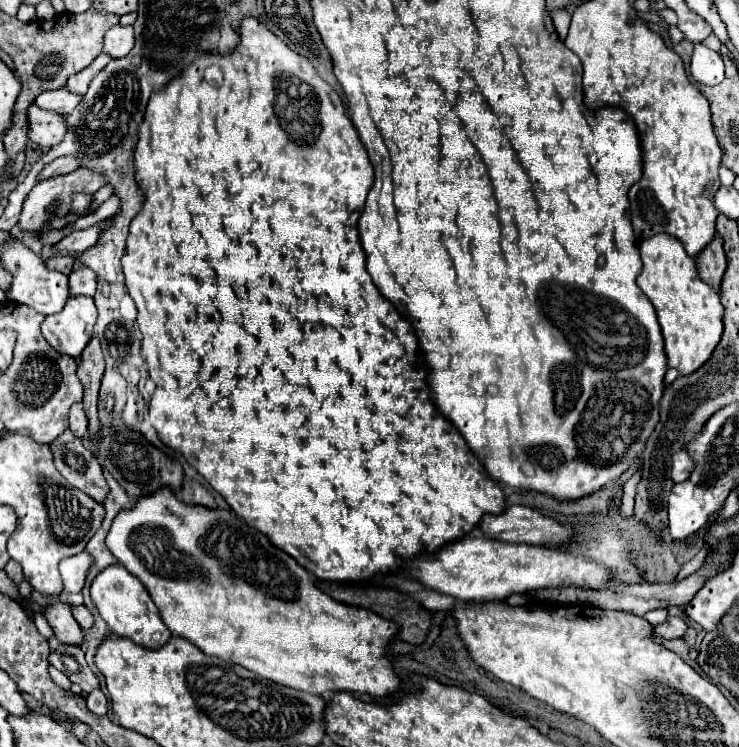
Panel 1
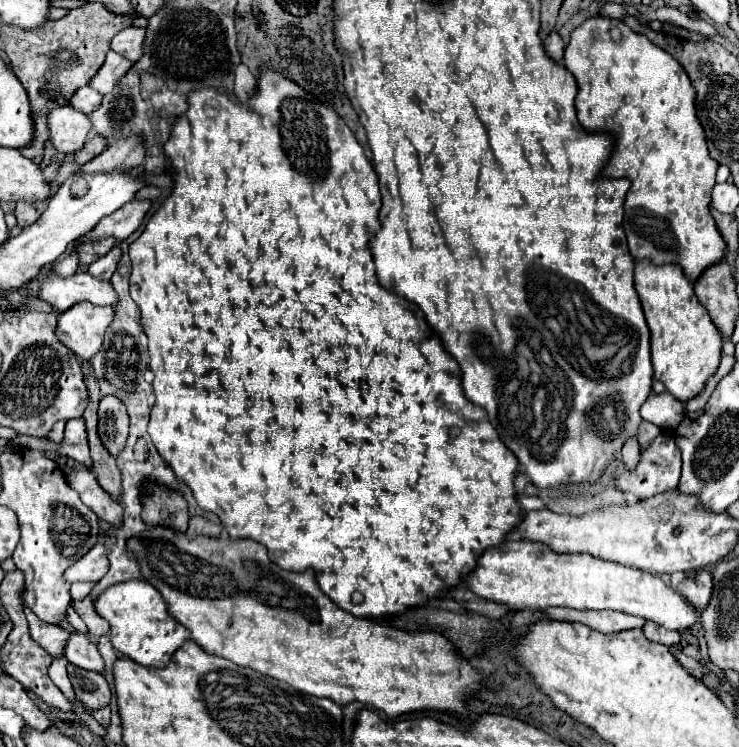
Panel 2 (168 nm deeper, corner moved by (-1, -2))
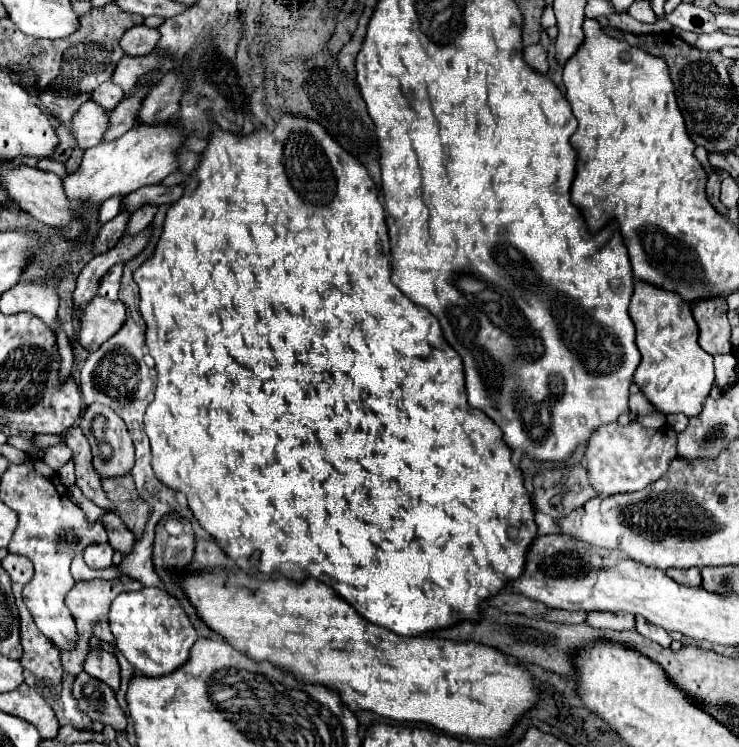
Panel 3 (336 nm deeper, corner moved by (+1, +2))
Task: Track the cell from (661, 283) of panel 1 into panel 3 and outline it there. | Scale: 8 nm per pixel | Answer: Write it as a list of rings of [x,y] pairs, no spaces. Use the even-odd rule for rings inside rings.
[[[635,282],[629,304],[629,316],[635,324],[635,344],[641,352],[641,362],[633,374],[633,382],[641,388],[643,396],[661,414],[685,414],[687,418],[699,416],[715,374],[713,356],[701,352],[697,344],[697,324],[691,316],[691,306],[685,304],[675,292],[665,292],[651,284]]]

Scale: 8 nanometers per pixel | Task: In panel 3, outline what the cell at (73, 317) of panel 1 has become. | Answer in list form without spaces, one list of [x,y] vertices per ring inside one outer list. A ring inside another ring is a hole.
[[[103,296],[93,298],[85,314],[81,316],[81,330],[79,330],[79,342],[87,352],[97,350],[109,336],[113,336],[121,324],[125,322],[125,304],[121,300],[105,300]]]

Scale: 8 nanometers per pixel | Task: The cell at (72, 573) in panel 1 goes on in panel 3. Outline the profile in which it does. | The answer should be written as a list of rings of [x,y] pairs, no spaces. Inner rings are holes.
[[[91,544],[85,548],[85,562],[89,568],[109,568],[113,556],[113,548],[109,544]]]

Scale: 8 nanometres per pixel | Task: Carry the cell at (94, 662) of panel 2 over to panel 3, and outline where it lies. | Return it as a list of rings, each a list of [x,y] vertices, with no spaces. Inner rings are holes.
[[[91,650],[87,660],[85,660],[85,672],[91,674],[93,678],[105,682],[109,688],[113,688],[115,692],[119,690],[119,662],[113,654],[105,652],[105,650]]]

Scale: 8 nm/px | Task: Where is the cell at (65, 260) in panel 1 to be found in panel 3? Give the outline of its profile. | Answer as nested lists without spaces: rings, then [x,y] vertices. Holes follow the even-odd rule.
[[[119,214],[119,216],[115,216],[113,220],[109,220],[109,222],[101,228],[99,236],[95,238],[93,254],[103,254],[103,252],[111,250],[111,248],[121,240],[121,236],[125,234],[127,222],[129,222],[129,214]]]

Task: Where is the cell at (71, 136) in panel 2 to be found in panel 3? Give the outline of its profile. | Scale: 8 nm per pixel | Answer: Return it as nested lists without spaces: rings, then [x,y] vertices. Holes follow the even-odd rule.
[[[91,100],[83,104],[73,116],[73,132],[77,136],[79,146],[83,150],[97,146],[107,130],[107,122],[109,122],[109,110],[101,108]]]

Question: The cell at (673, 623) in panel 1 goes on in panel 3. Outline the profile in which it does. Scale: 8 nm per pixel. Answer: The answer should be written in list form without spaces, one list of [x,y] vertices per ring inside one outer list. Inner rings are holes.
[[[635,616],[635,622],[637,622],[637,624],[635,624],[635,630],[637,630],[641,636],[645,636],[645,638],[657,642],[657,644],[661,644],[663,648],[669,648],[671,638],[669,638],[669,634],[667,634],[663,628],[657,628],[657,626],[649,624],[643,616]]]

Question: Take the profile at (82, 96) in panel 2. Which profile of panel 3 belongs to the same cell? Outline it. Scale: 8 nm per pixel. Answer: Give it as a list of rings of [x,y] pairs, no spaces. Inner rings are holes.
[[[113,82],[101,84],[101,86],[97,88],[97,92],[93,92],[93,96],[91,96],[93,102],[97,102],[97,104],[101,104],[103,108],[109,108],[109,110],[113,110],[123,98],[125,98],[125,92],[123,92],[117,84],[113,84]]]

